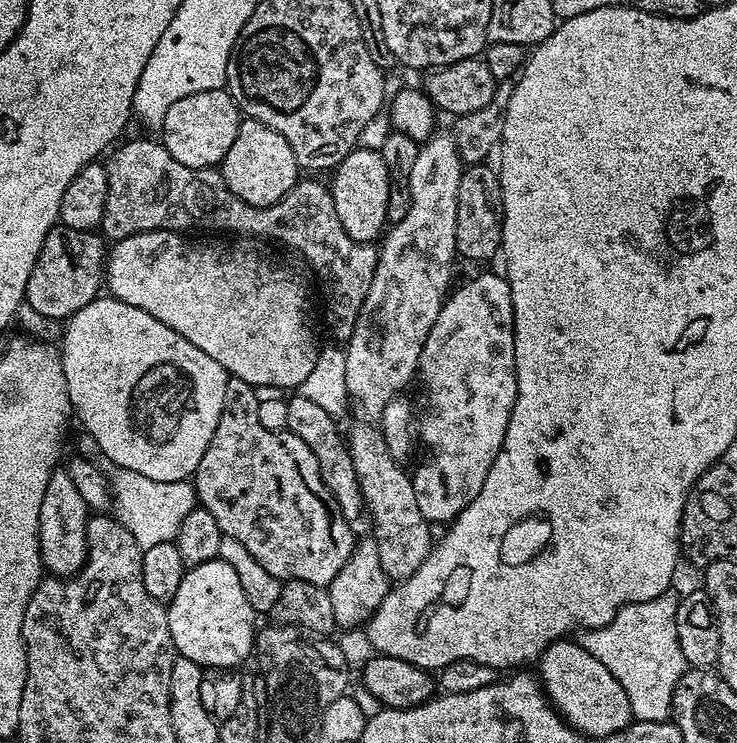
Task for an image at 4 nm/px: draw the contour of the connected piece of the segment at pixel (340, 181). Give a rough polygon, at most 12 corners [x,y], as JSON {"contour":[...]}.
{"contour":[[357,146],[331,176],[334,210],[359,244],[388,224],[390,174]]}

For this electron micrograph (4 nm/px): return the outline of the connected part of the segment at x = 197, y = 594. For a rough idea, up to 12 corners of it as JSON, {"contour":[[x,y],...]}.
{"contour":[[222,559],[187,569],[167,605],[179,655],[235,669],[258,613]]}

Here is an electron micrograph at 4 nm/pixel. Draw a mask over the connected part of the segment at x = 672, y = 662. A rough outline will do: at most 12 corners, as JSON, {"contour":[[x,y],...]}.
{"contour":[[680,596],[627,604],[578,636],[636,720],[667,721],[686,671]]}

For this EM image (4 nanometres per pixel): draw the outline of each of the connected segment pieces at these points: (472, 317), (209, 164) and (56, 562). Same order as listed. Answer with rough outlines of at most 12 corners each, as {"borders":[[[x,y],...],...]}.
{"borders":[[[484,272],[420,355],[430,522],[478,498],[514,410],[514,306]],[[224,88],[166,110],[162,143],[187,168],[216,168],[242,113]],[[68,471],[53,472],[38,514],[45,573],[88,561],[89,506]]]}

